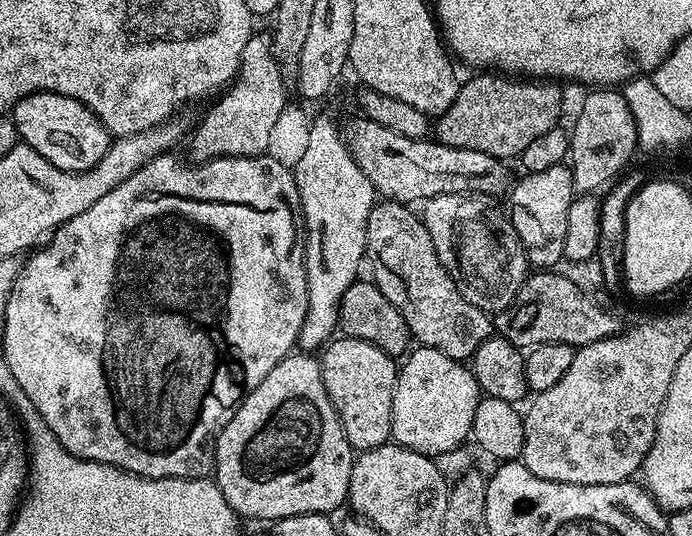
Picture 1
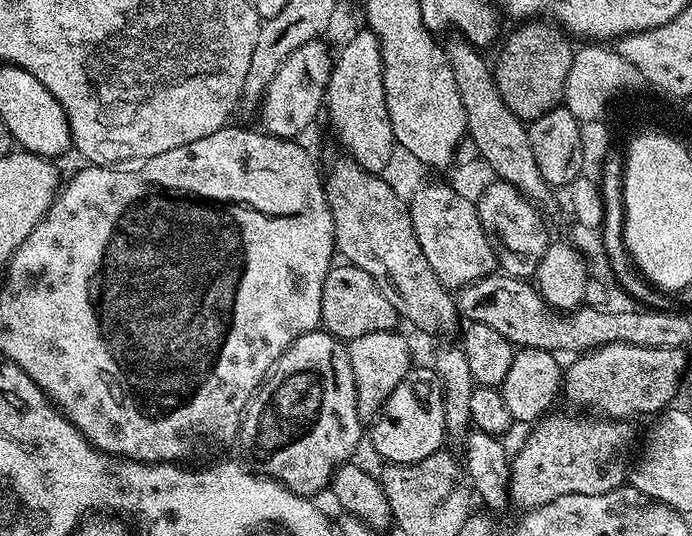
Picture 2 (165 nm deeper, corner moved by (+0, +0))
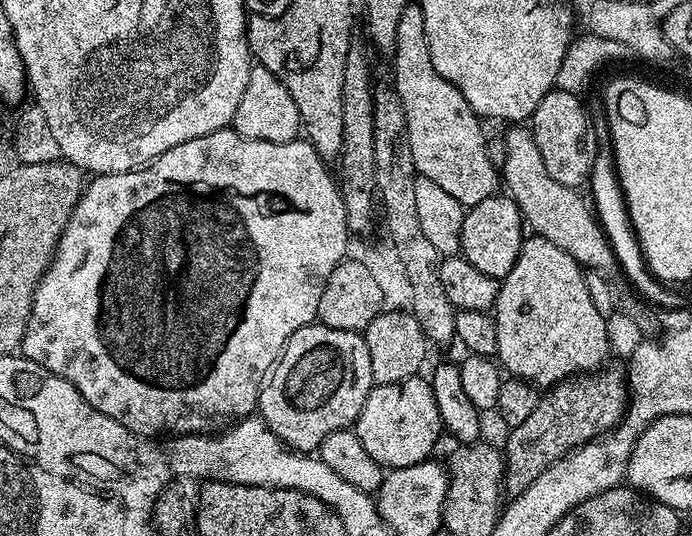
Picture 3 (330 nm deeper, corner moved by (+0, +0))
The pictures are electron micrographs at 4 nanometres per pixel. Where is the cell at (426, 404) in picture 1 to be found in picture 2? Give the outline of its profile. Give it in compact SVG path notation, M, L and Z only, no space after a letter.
M430 366L413 367L394 386L394 394L386 398L379 416L371 421L372 448L388 464L413 464L430 458L430 454L445 447L446 429L442 410L442 386L436 372Z

